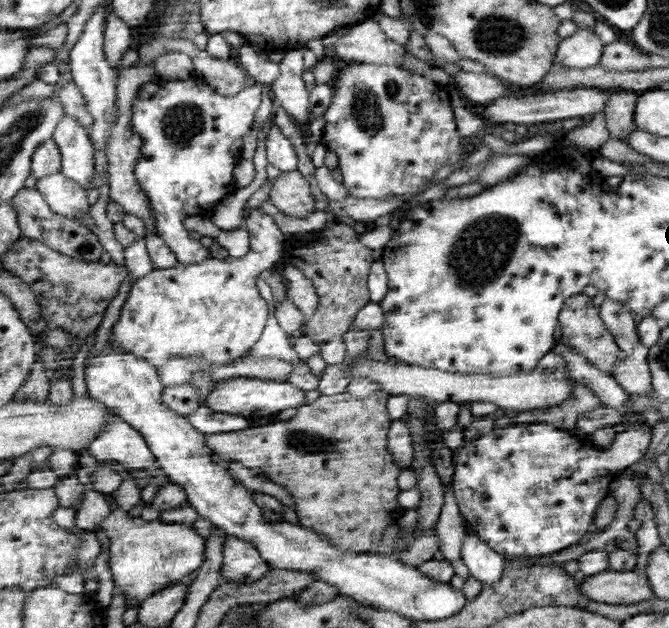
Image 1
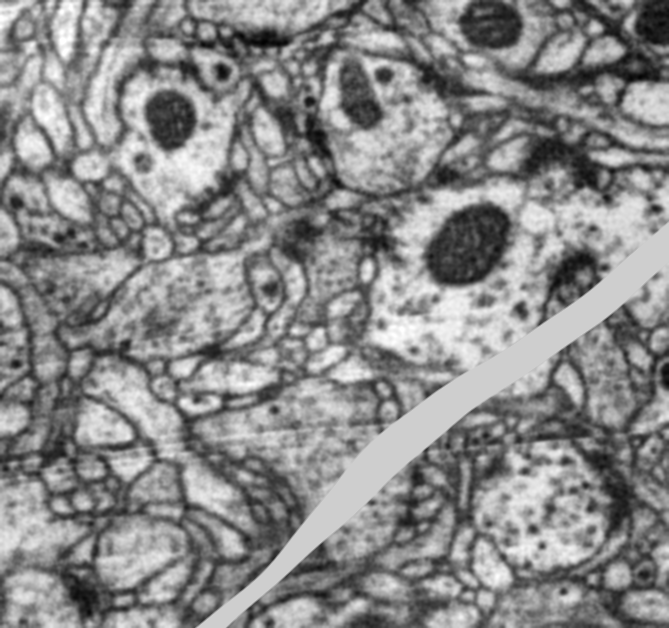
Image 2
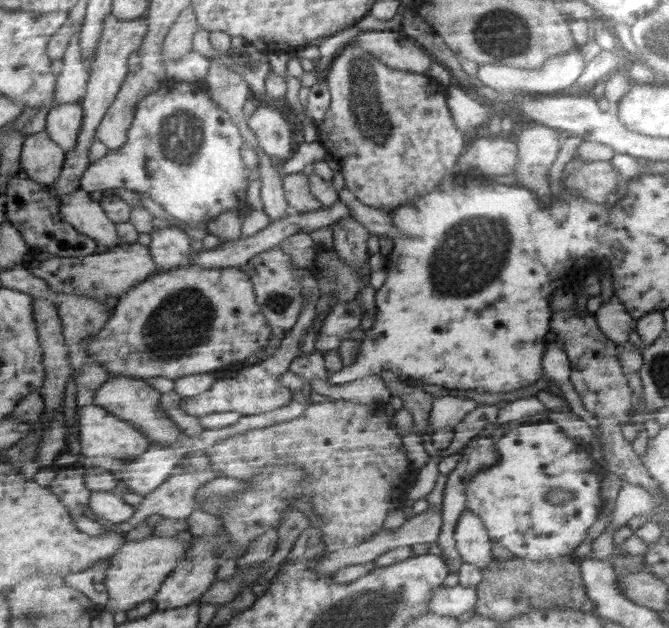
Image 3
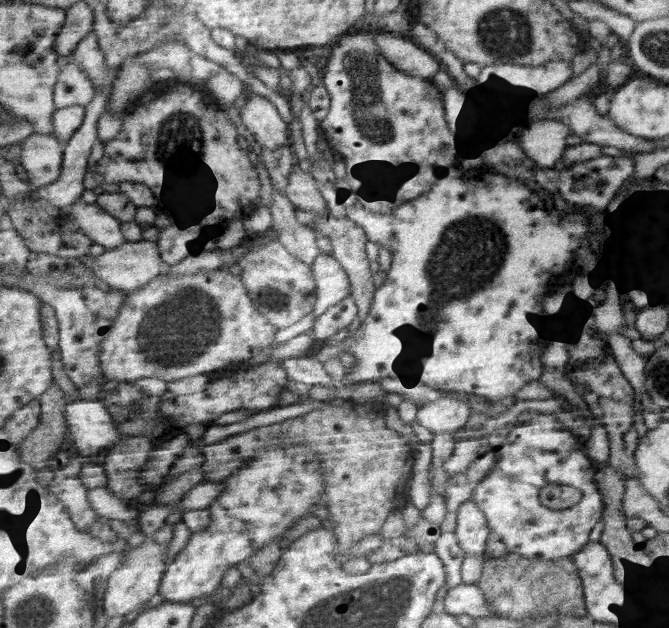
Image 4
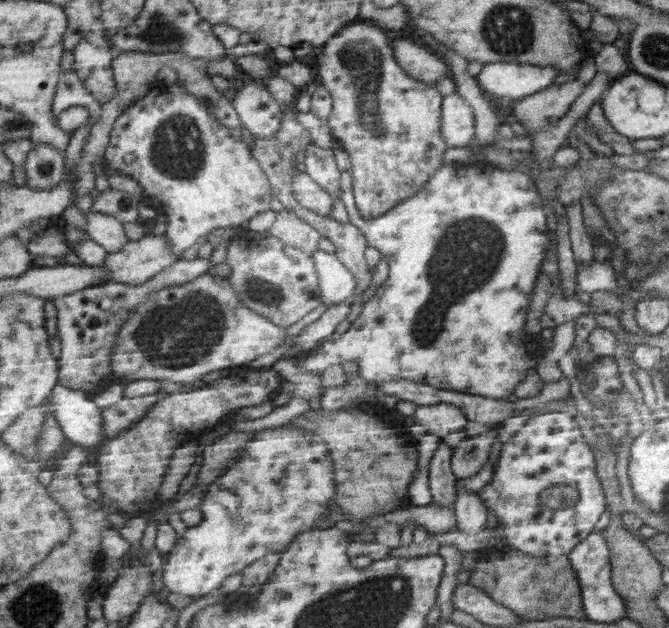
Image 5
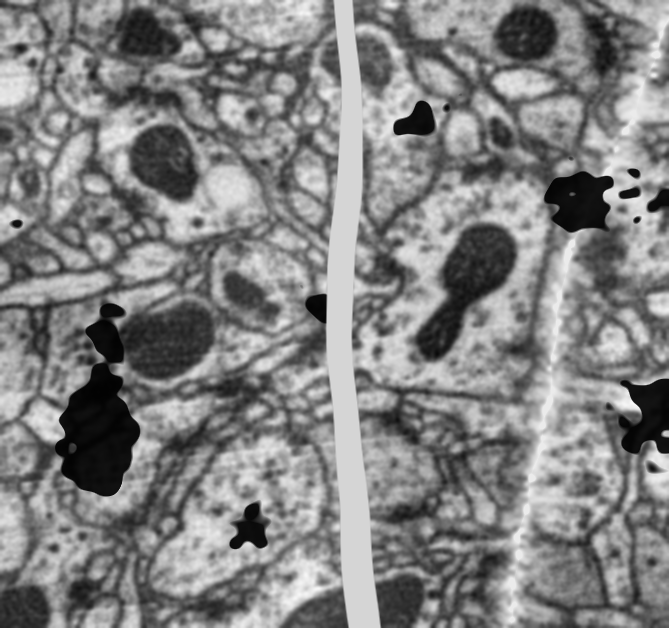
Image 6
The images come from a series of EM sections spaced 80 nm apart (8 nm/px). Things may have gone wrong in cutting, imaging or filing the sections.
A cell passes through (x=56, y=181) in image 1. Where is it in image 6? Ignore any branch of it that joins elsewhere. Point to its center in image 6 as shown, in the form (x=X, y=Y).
(x=100, y=244)

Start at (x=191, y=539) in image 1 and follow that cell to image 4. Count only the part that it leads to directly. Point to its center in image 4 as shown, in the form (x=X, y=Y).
(x=139, y=579)

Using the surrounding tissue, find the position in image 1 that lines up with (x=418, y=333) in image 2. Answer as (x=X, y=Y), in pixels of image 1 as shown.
(x=428, y=344)

